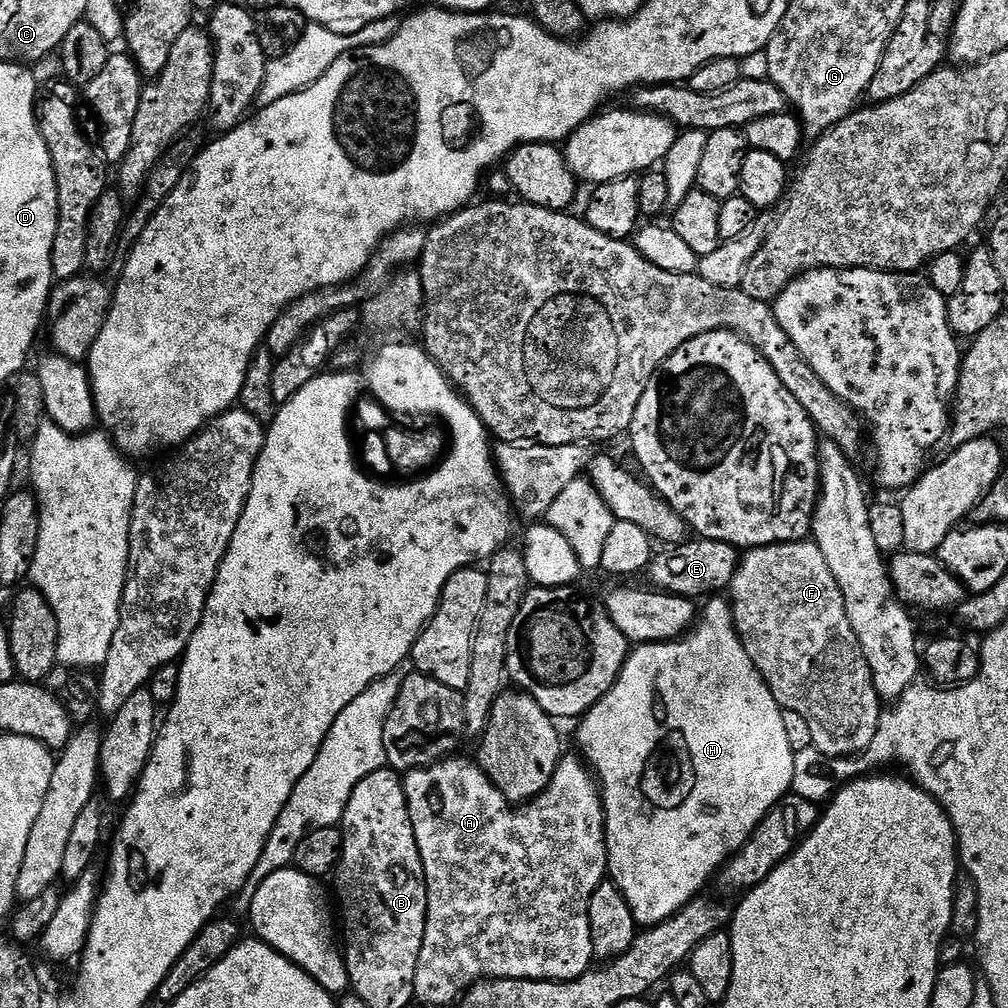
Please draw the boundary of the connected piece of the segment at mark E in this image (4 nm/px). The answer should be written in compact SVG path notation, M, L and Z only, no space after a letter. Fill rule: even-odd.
M689 538L683 544L664 546L653 555L652 563L646 569L653 589L669 592L675 596L711 597L723 590L731 589L732 579L740 565L741 549L726 542Z

